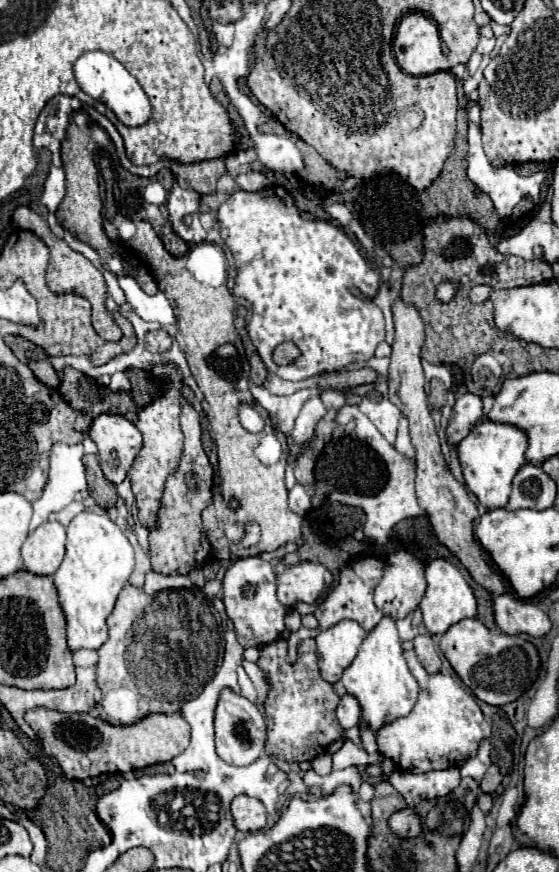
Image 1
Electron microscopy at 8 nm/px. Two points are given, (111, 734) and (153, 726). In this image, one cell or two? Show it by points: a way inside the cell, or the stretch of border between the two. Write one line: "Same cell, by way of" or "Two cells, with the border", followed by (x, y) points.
Same cell, by way of (134, 733)

